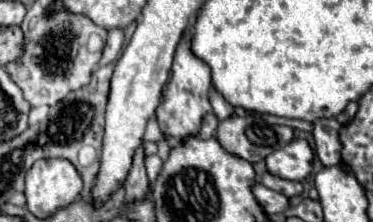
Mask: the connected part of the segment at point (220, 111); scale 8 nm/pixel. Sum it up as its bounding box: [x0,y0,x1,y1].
[210,89,234,119]

